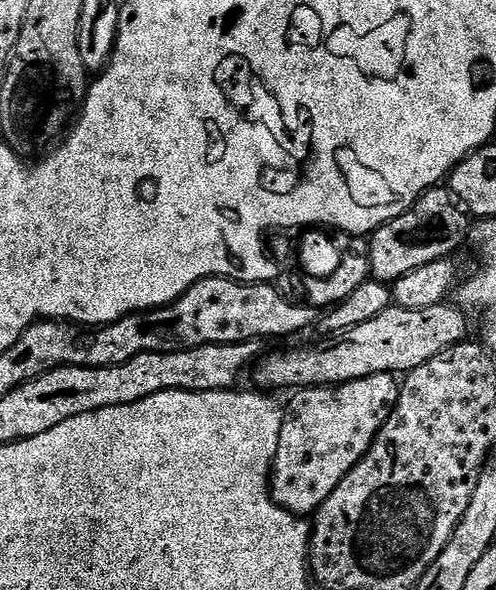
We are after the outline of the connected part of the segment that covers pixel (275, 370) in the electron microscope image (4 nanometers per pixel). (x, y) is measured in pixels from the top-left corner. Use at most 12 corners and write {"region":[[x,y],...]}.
{"region":[[447,302],[392,304],[332,346],[264,353],[256,387],[406,376],[468,341]]}

